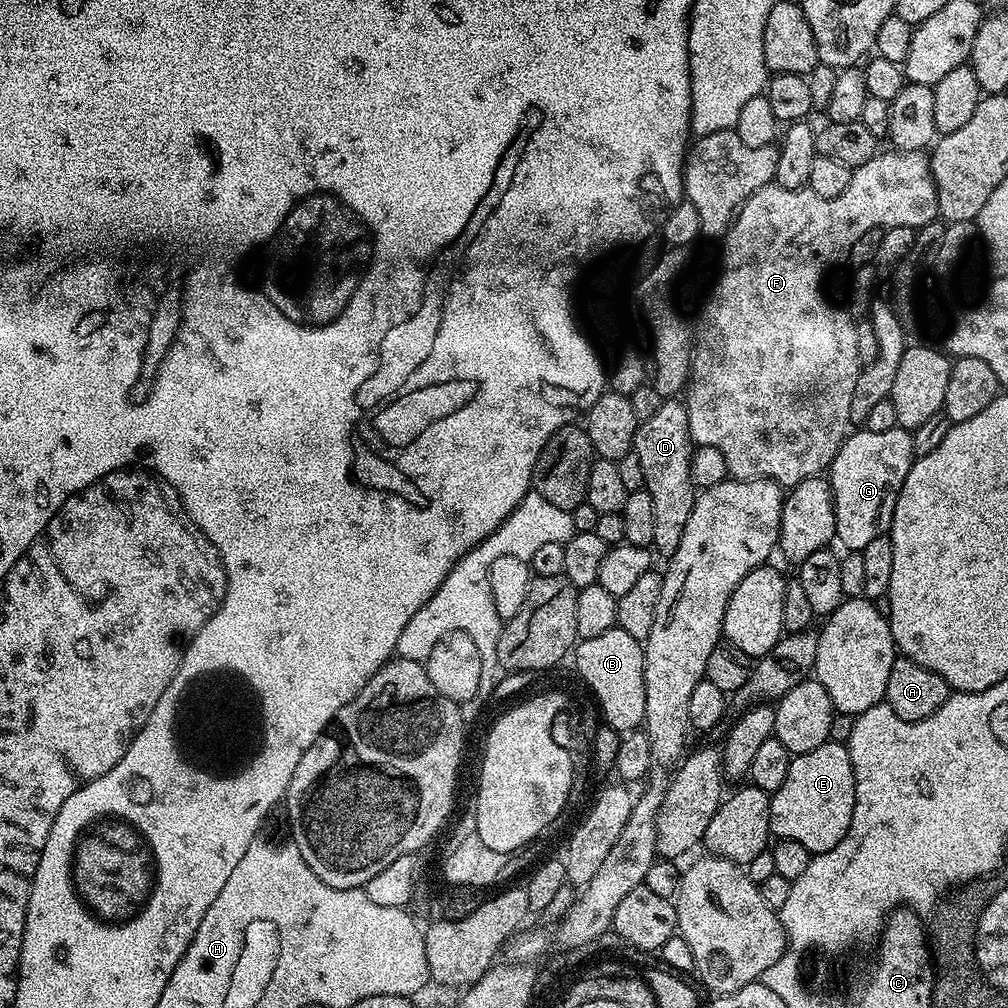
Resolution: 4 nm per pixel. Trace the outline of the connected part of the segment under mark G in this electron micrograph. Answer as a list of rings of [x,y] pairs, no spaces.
[[[899,426],[891,428],[890,430],[882,430],[881,432],[856,430],[845,440],[844,445],[838,450],[838,454],[832,459],[832,467],[830,469],[830,483],[832,485],[832,497],[834,498],[834,510],[836,511],[836,540],[839,543],[844,543],[846,546],[845,549],[863,550],[866,546],[870,546],[870,542],[874,542],[874,538],[885,535],[891,529],[894,506],[898,502],[898,494],[902,490],[902,482],[906,482],[906,474],[912,469],[913,459],[912,432],[909,429]]]

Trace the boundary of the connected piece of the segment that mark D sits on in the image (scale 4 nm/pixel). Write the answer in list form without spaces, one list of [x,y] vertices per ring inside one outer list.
[[[668,398],[651,418],[639,421],[634,451],[642,462],[644,487],[654,500],[654,538],[651,547],[657,557],[671,558],[682,542],[682,533],[696,505],[698,489],[692,482],[694,441],[690,434],[688,406],[683,399]]]

